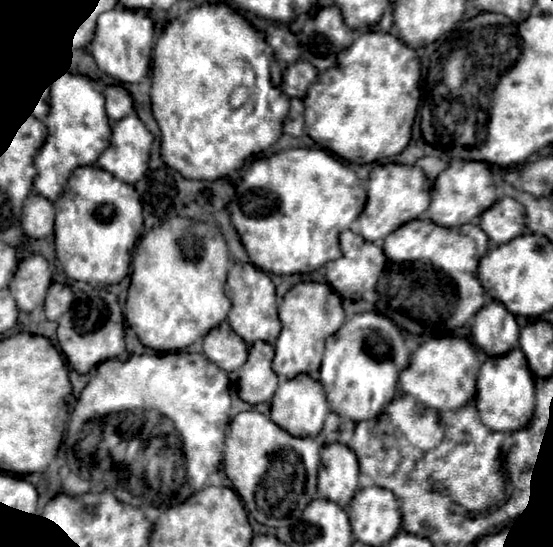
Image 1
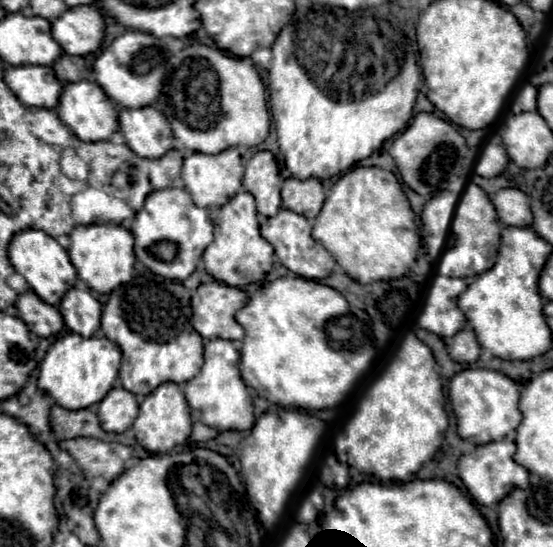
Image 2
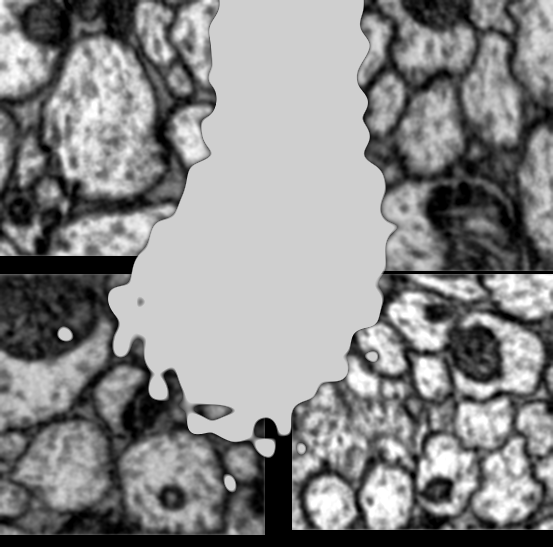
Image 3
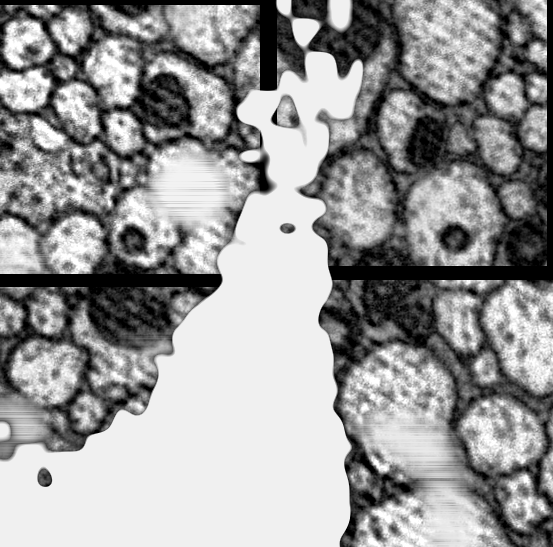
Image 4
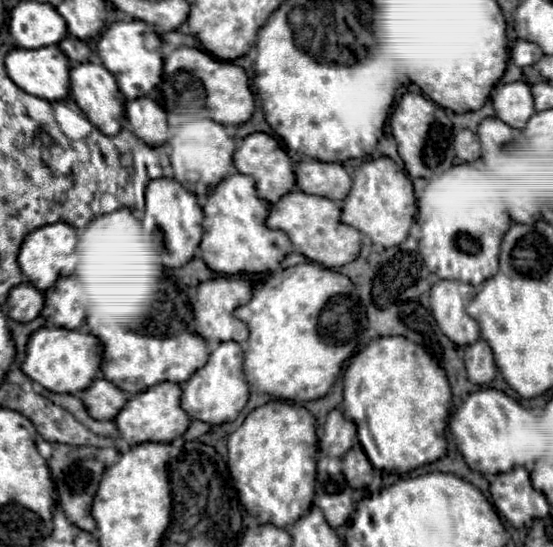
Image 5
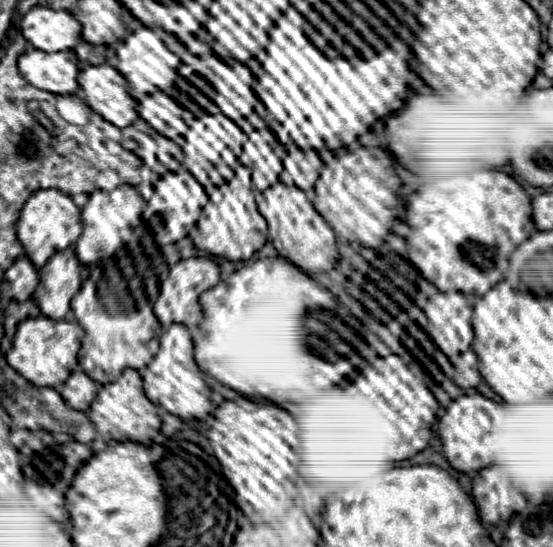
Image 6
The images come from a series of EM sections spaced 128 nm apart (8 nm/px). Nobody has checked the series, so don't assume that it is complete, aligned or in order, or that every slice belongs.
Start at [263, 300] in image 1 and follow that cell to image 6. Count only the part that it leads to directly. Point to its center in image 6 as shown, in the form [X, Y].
[292, 221]

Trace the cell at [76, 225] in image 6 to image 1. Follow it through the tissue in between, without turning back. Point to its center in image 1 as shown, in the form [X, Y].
[505, 397]

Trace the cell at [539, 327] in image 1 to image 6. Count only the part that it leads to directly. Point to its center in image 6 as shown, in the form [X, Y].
[20, 280]

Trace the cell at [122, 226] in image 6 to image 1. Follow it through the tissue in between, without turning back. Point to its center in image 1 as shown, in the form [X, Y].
[441, 372]

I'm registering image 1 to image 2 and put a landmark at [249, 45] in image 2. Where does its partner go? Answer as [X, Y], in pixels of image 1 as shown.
[222, 496]

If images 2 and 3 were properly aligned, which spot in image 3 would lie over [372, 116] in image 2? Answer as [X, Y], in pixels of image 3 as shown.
[66, 373]

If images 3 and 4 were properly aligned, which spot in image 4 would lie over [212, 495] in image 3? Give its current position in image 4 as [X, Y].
[490, 236]

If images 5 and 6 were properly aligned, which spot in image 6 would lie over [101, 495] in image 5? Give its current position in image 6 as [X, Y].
[73, 488]

